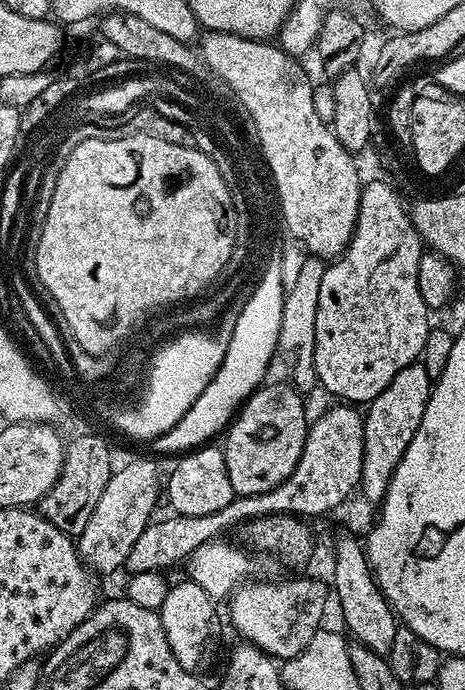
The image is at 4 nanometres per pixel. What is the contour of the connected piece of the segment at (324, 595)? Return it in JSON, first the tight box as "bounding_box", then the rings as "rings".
{"bounding_box":[230,580,330,662],"rings":[[[260,580],[257,584],[248,584],[249,582],[244,582],[239,585],[231,593],[230,601],[232,600],[232,624],[241,632],[243,639],[255,646],[255,648],[260,648],[264,652],[268,653],[269,656],[275,658],[277,661],[283,662],[294,658],[305,646],[310,642],[310,638],[314,638],[314,634],[318,631],[321,631],[322,625],[320,624],[324,620],[324,607],[327,606],[328,600],[330,604],[330,588],[327,583],[324,584],[320,580],[288,580],[285,584],[275,584],[272,580]]]}

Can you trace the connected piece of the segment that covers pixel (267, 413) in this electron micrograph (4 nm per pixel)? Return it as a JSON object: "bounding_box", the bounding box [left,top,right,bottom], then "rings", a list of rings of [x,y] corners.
{"bounding_box":[222,383,310,496],"rings":[[[291,383],[271,384],[260,386],[244,401],[238,415],[227,429],[228,441],[222,444],[225,456],[226,470],[229,472],[230,486],[236,496],[262,494],[278,487],[298,466],[304,443],[308,437],[310,416],[304,413],[305,397]]]}

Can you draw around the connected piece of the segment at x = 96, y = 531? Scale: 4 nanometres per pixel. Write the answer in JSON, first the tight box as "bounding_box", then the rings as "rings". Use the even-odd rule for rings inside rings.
{"bounding_box":[78,460,162,573],"rings":[[[132,460],[125,468],[113,471],[86,528],[78,535],[80,558],[93,573],[123,569],[134,542],[138,542],[142,530],[153,519],[156,499],[162,496],[162,478],[160,482],[157,461],[152,460]]]}

